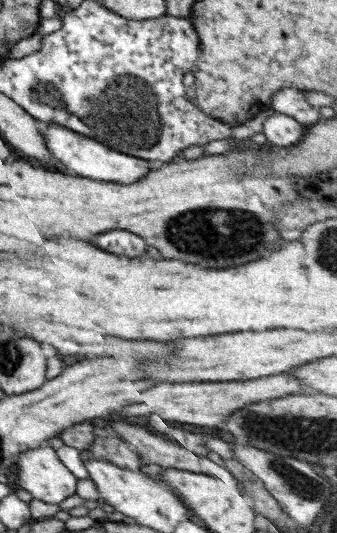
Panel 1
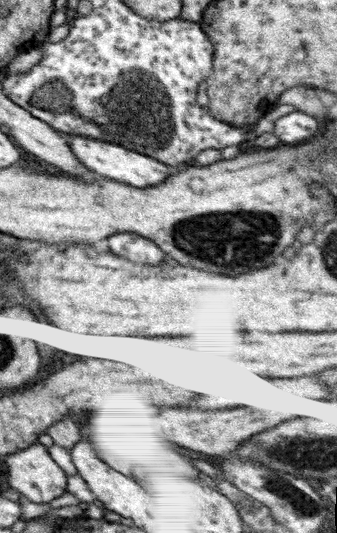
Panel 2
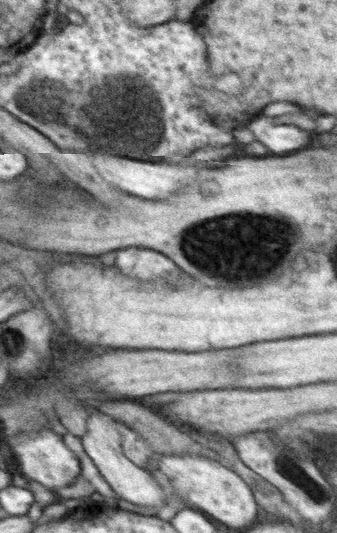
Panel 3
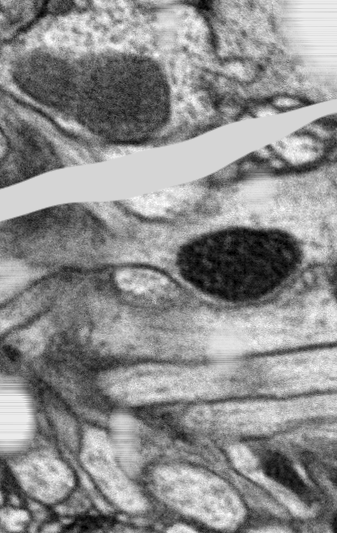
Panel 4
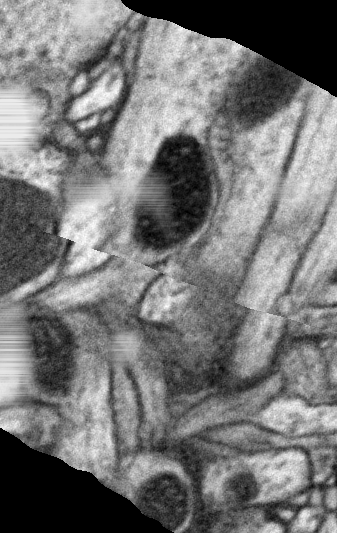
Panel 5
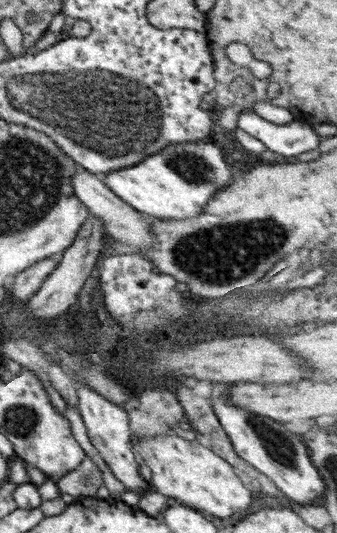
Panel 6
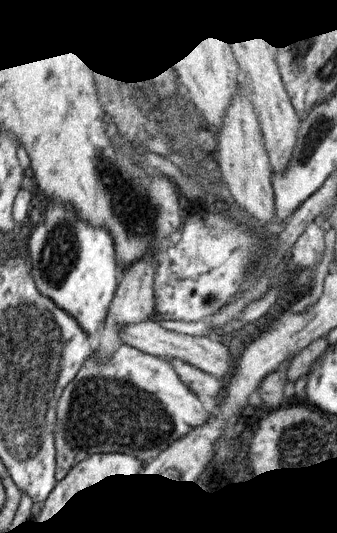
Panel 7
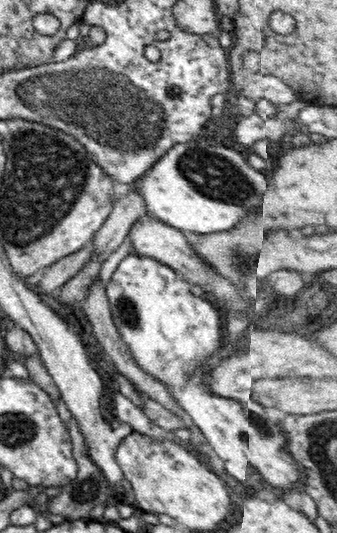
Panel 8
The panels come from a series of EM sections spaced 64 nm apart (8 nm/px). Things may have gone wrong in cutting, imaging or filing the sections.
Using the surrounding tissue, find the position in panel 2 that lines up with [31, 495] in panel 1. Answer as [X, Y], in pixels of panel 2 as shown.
[21, 496]

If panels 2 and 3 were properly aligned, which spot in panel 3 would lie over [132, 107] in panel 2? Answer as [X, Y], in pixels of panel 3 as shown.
[119, 117]

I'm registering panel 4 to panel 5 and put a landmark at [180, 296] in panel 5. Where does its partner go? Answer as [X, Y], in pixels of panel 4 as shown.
[152, 297]

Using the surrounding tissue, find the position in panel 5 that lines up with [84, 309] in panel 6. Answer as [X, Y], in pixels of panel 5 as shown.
[174, 351]

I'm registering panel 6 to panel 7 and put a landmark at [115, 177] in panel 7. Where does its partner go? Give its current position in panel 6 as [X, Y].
[257, 242]

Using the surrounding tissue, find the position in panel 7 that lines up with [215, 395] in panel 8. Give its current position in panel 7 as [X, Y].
[271, 193]

